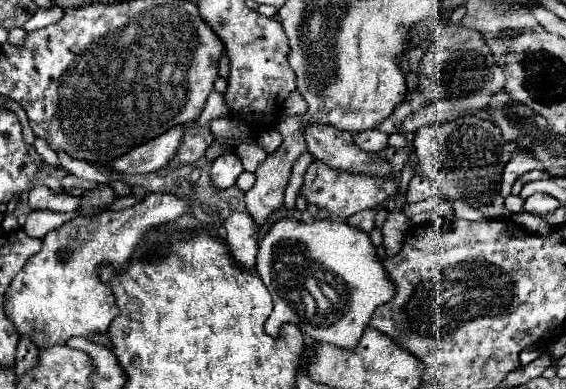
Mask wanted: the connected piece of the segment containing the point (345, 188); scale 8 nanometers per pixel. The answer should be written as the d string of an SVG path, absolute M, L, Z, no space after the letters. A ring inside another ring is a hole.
M314 159L306 173L304 173L304 185L300 189L300 195L312 203L318 205L330 213L334 213L338 219L348 219L350 215L364 211L364 209L372 209L378 207L384 199L388 199L392 193L396 193L398 183L392 177L372 177L366 173L350 173L350 171L338 171L326 163L320 163L318 159Z

